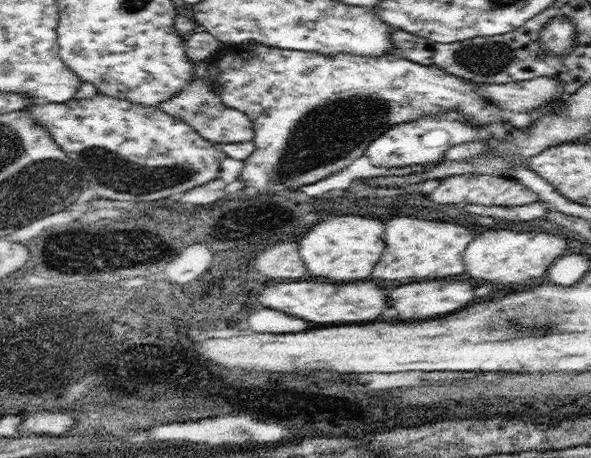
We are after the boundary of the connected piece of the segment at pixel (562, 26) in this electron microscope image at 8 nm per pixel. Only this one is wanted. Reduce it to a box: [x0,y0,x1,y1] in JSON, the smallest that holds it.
[539,17,575,57]

